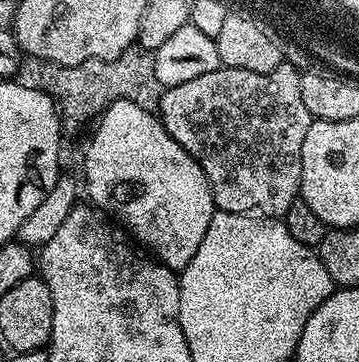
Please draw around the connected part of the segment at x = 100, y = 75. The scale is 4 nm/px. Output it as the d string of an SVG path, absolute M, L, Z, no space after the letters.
M141 51L125 52L114 61L93 58L77 66L62 68L60 73L56 96L59 98L61 128L66 134L79 132L89 120L100 118L107 106L116 101L139 103L139 107L150 111L156 110L161 103L163 86L155 75L152 60Z

